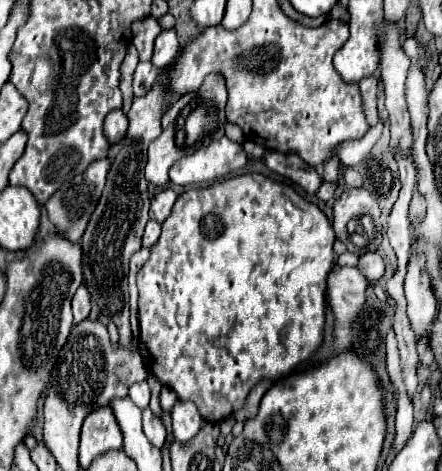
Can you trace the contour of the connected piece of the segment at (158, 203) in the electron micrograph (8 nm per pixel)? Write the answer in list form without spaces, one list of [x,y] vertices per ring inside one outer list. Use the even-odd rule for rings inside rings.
[[[170,188],[158,192],[154,196],[154,200],[152,200],[152,206],[150,206],[150,218],[152,220],[158,220],[162,224],[170,216],[176,198],[178,198],[178,194],[174,190],[170,190]]]

